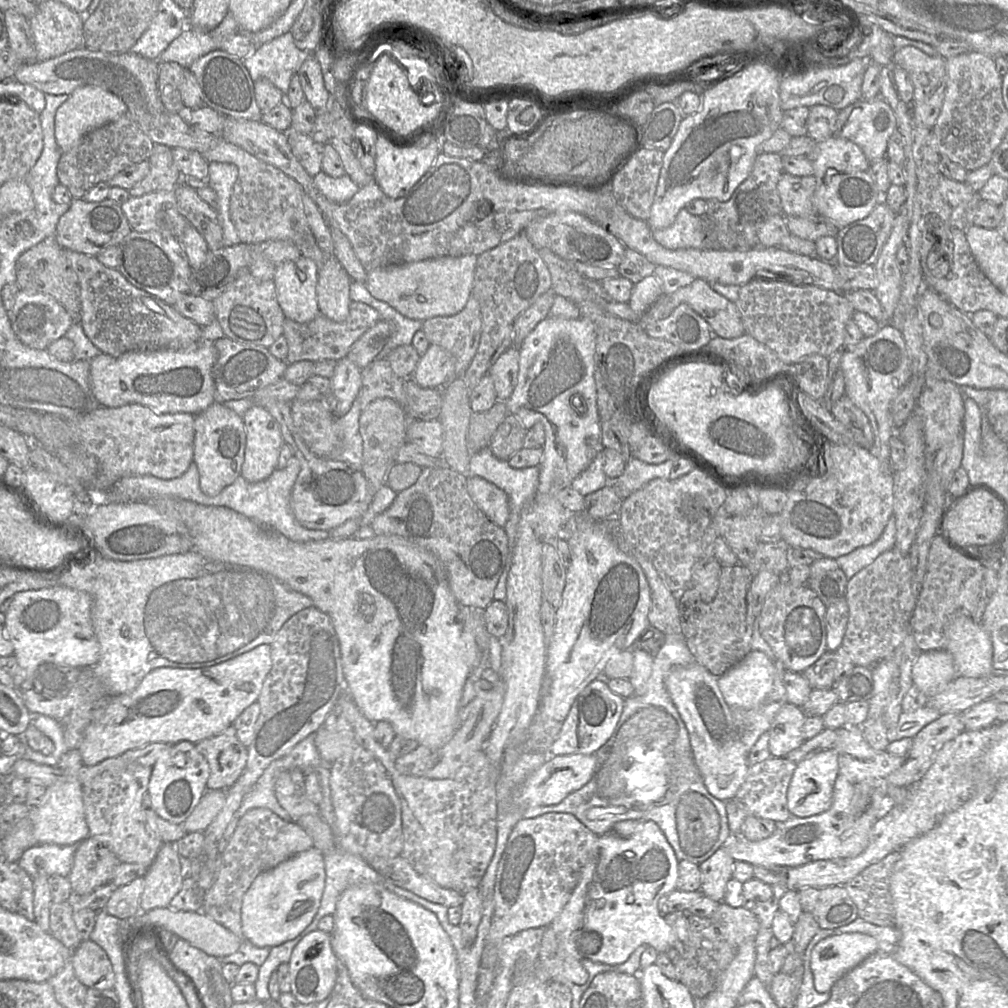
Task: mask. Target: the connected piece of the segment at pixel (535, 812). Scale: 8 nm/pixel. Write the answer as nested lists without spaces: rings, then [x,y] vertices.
[[[666,633],[664,643],[655,656],[651,676],[643,695],[628,697],[624,701],[620,720],[610,739],[596,751],[597,769],[591,780],[581,789],[570,793],[555,805],[528,807],[522,818],[535,818],[546,813],[574,815],[596,835],[610,834],[614,825],[622,820],[652,820],[662,830],[679,862],[689,861],[700,865],[727,842],[732,835],[725,801],[712,796],[703,783],[694,762],[687,728],[682,721],[665,687],[665,678],[677,666],[695,663],[694,655],[675,633]]]

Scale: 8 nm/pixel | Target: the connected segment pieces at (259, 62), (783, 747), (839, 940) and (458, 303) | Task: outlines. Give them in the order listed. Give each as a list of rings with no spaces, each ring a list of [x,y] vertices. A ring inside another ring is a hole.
[[[289,32],[258,46],[243,59],[253,82],[268,79],[275,87],[287,94],[292,76],[298,72],[311,52],[300,50]]]
[[[785,703],[775,715],[767,731],[769,751],[774,757],[785,757],[806,741],[803,725],[807,714],[802,707]]]
[[[843,933],[824,938],[811,952],[810,968],[816,991],[830,991],[849,970],[878,951],[877,940],[863,933]]]
[[[467,254],[383,266],[367,272],[365,287],[373,297],[388,303],[407,318],[425,321],[436,316],[452,316],[460,312],[469,299],[476,261],[477,255]]]

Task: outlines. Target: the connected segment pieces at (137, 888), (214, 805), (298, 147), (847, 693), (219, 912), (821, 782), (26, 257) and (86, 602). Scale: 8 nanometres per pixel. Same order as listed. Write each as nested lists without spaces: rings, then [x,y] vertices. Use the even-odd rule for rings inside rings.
[[[144,876],[119,887],[111,895],[103,910],[125,922],[135,918],[140,911],[140,898],[144,890]]]
[[[206,790],[198,805],[184,821],[186,833],[202,832],[216,818],[226,802],[226,790]]]
[[[290,127],[286,133],[294,156],[310,176],[316,176],[321,171],[324,144]]]
[[[855,666],[848,675],[836,679],[831,688],[837,695],[838,703],[849,704],[869,700],[874,690],[872,669],[866,666]]]
[[[265,808],[247,811],[238,822],[226,849],[221,854],[215,880],[203,893],[202,912],[224,926],[240,939],[244,939],[241,927],[243,895],[254,879],[288,858],[313,846],[312,838],[295,821],[285,821]]]
[[[834,748],[817,752],[798,763],[787,791],[787,804],[791,817],[804,818],[828,810],[832,805],[833,789],[838,775],[838,755]]]
[[[55,236],[47,237],[31,247],[17,260],[17,285],[28,293],[43,293],[52,296],[59,302],[74,323],[80,323],[81,298],[77,275],[65,256],[65,249],[60,246]]]
[[[64,586],[23,591],[11,597],[3,626],[6,638],[13,645],[13,655],[26,671],[25,680],[31,678],[36,668],[43,663],[84,668],[92,667],[99,660],[100,644],[93,626],[91,607],[92,599],[87,593]]]

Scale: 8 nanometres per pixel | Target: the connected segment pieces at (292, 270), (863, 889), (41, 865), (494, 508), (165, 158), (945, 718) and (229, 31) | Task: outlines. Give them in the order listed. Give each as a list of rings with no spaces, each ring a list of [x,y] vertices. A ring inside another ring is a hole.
[[[302,255],[275,266],[273,282],[286,318],[305,323],[320,313],[316,294],[318,273],[319,265]]]
[[[899,851],[892,852],[882,860],[869,865],[854,878],[844,884],[850,898],[858,909],[858,917],[879,925],[895,927],[895,913],[890,892],[890,876],[894,865],[900,859]]]
[[[38,844],[27,849],[17,861],[17,865],[33,879],[39,873],[49,877],[68,876],[78,845]]]
[[[467,476],[467,491],[476,505],[496,525],[504,528],[509,518],[507,494],[487,480]]]
[[[154,144],[148,161],[150,171],[139,184],[128,190],[130,197],[173,190],[180,183],[181,172],[173,161],[172,148]]]
[[[961,713],[939,716],[914,738],[903,764],[886,778],[888,786],[910,786],[920,780],[944,744],[965,730]]]
[[[231,15],[209,32],[184,30],[160,55],[158,62],[176,62],[188,68],[197,58],[220,49],[224,41],[238,31],[238,25]]]

